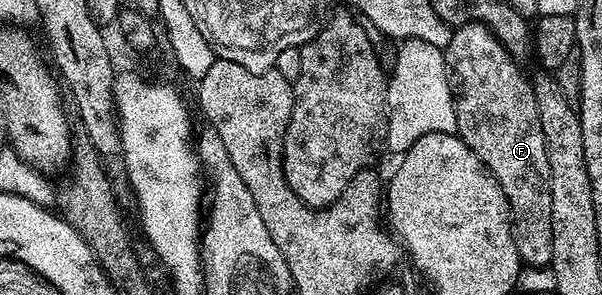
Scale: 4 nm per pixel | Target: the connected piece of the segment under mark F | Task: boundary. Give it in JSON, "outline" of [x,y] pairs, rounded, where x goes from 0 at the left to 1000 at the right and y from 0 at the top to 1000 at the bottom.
{"outline":[[[772,81],[757,92],[749,112],[749,139],[743,159],[736,166],[736,193],[739,197],[739,251],[746,278],[746,305],[752,332],[752,359],[759,386],[759,458],[764,475],[772,481],[772,495],[779,495],[779,508],[796,539],[804,569],[814,583],[817,603],[829,620],[829,641],[839,658],[846,715],[849,725],[849,786],[855,800],[855,831],[859,834],[859,861],[864,885],[870,898],[875,895],[882,908],[907,912],[919,875],[919,780],[915,776],[915,729],[919,725],[919,671],[912,644],[912,522],[905,522],[905,454],[899,454],[899,400],[892,386],[892,346],[889,342],[889,305],[884,281],[874,271],[862,247],[862,227],[854,193],[844,186],[842,173],[831,142],[802,81]]]}

